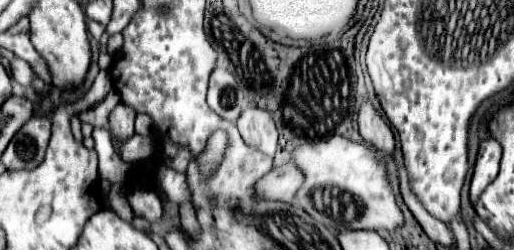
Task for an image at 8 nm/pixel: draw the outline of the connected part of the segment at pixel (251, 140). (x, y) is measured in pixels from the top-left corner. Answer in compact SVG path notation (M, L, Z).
M245 109L237 119L237 127L247 145L259 149L265 155L275 155L279 133L269 111Z

